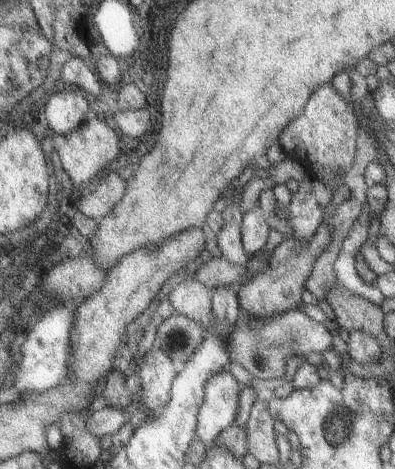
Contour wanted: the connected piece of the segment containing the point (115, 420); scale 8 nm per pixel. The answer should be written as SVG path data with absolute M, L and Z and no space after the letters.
M97 407L92 413L88 413L86 421L84 421L84 429L94 435L94 437L102 437L102 435L111 435L114 431L118 431L120 426L128 421L128 408L120 409L120 407Z

